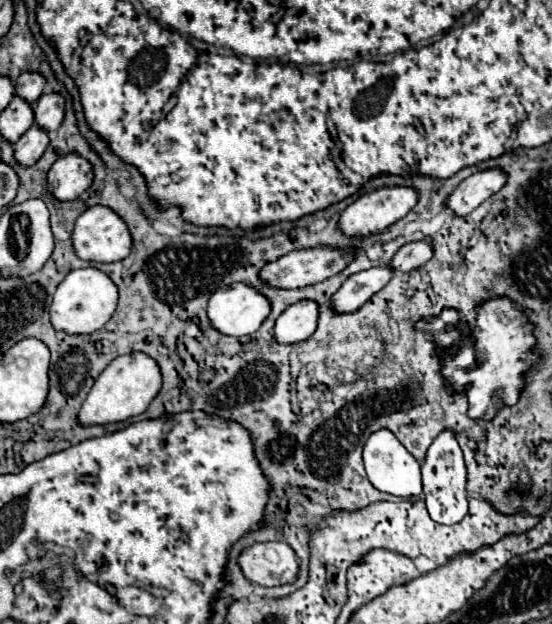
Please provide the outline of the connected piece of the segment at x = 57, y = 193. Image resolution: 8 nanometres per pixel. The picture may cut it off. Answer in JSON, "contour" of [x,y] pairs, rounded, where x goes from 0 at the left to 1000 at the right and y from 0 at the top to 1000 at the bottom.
{"contour":[[[125,244],[96,263],[85,282],[89,304],[103,321],[136,321],[168,295],[168,266],[150,250]]]}

